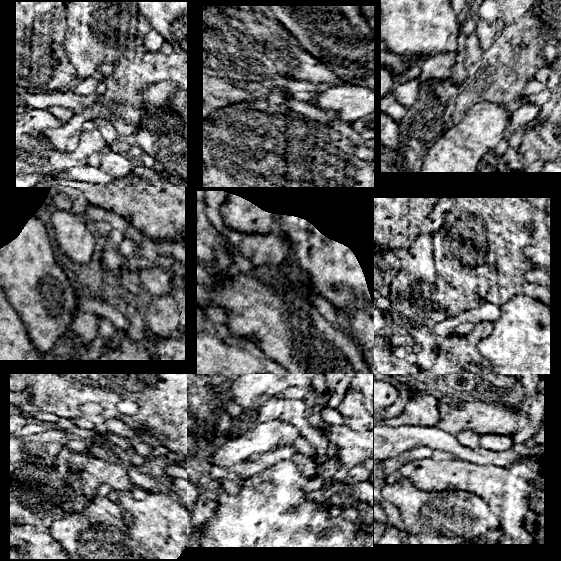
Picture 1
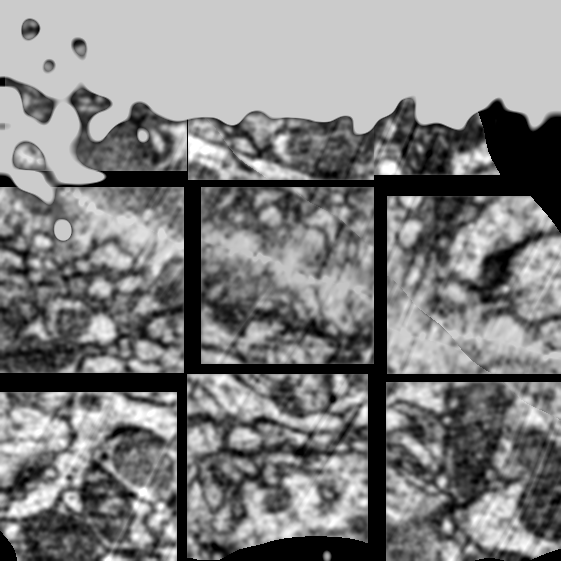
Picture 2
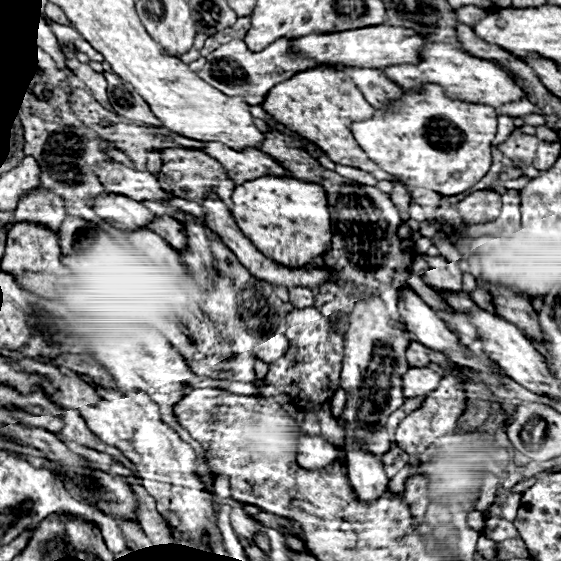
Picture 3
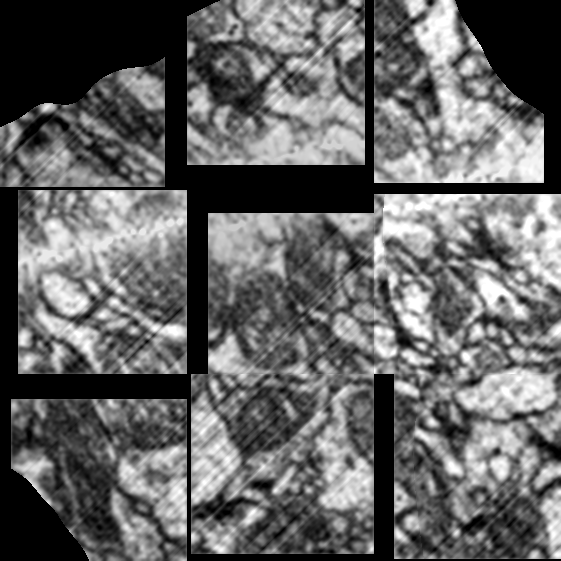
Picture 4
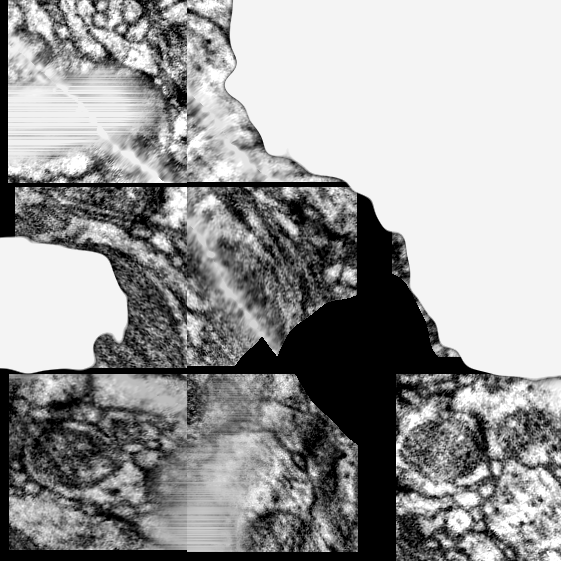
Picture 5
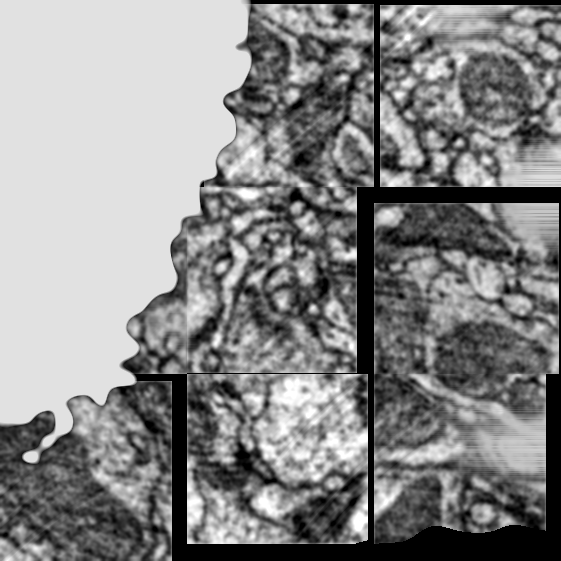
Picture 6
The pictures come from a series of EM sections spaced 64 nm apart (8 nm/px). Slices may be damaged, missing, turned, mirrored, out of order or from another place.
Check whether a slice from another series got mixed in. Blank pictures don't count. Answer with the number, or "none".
3

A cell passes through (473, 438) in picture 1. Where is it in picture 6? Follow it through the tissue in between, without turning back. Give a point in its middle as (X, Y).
(431, 141)

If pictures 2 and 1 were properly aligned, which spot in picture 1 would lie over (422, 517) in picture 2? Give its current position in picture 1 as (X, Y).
(217, 510)

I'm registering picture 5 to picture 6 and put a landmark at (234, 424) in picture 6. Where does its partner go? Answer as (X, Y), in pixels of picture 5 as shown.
(205, 430)

